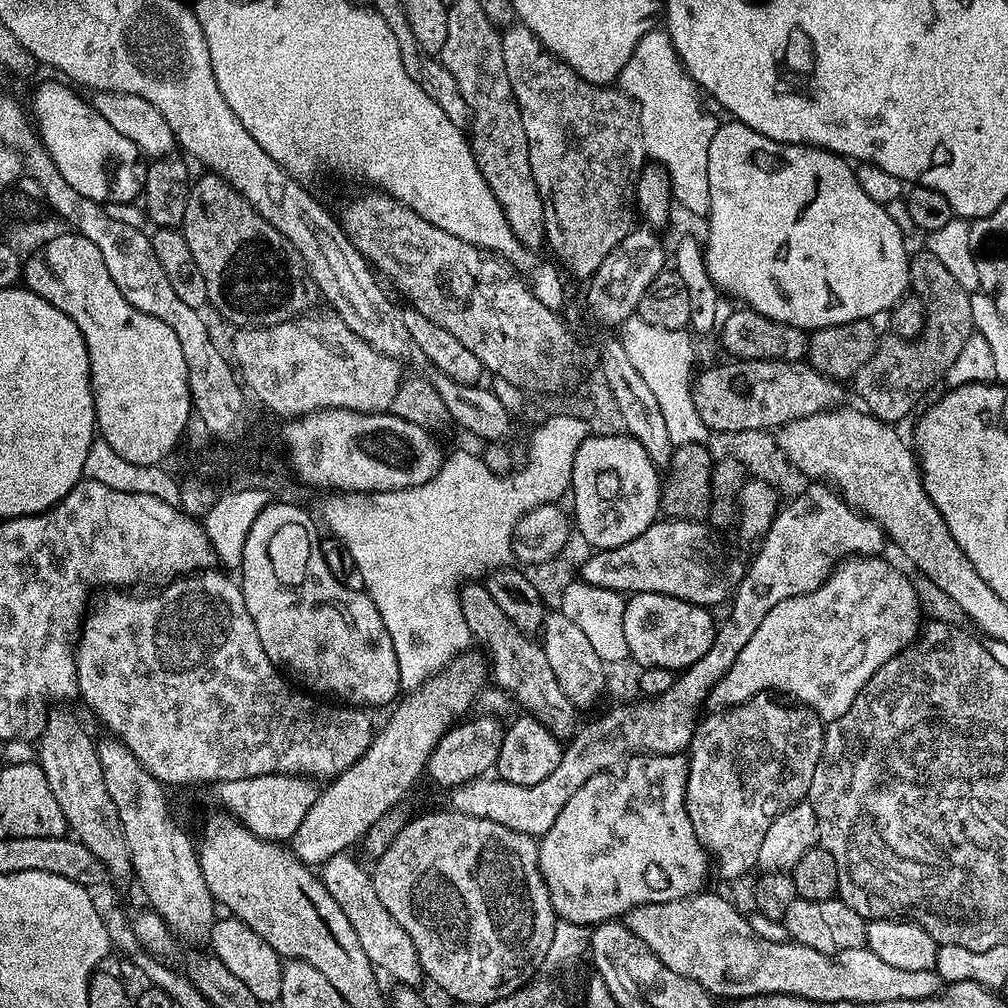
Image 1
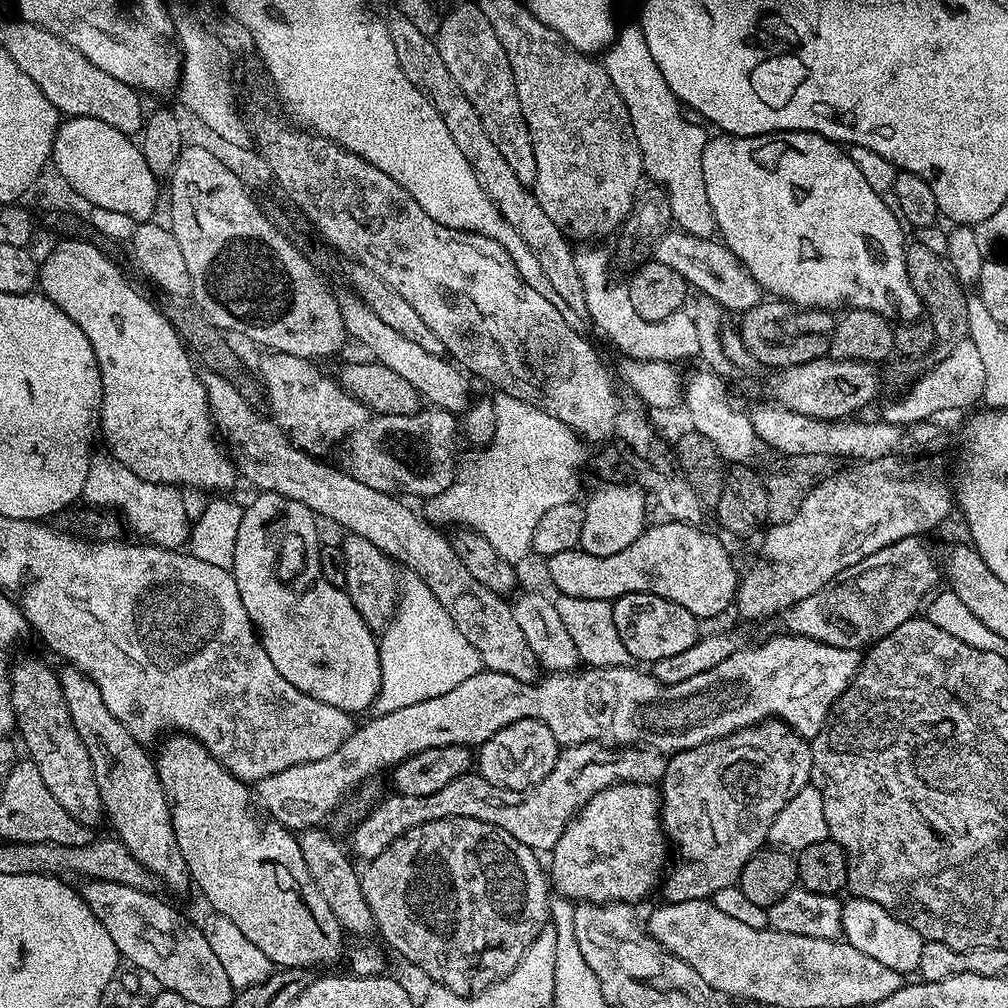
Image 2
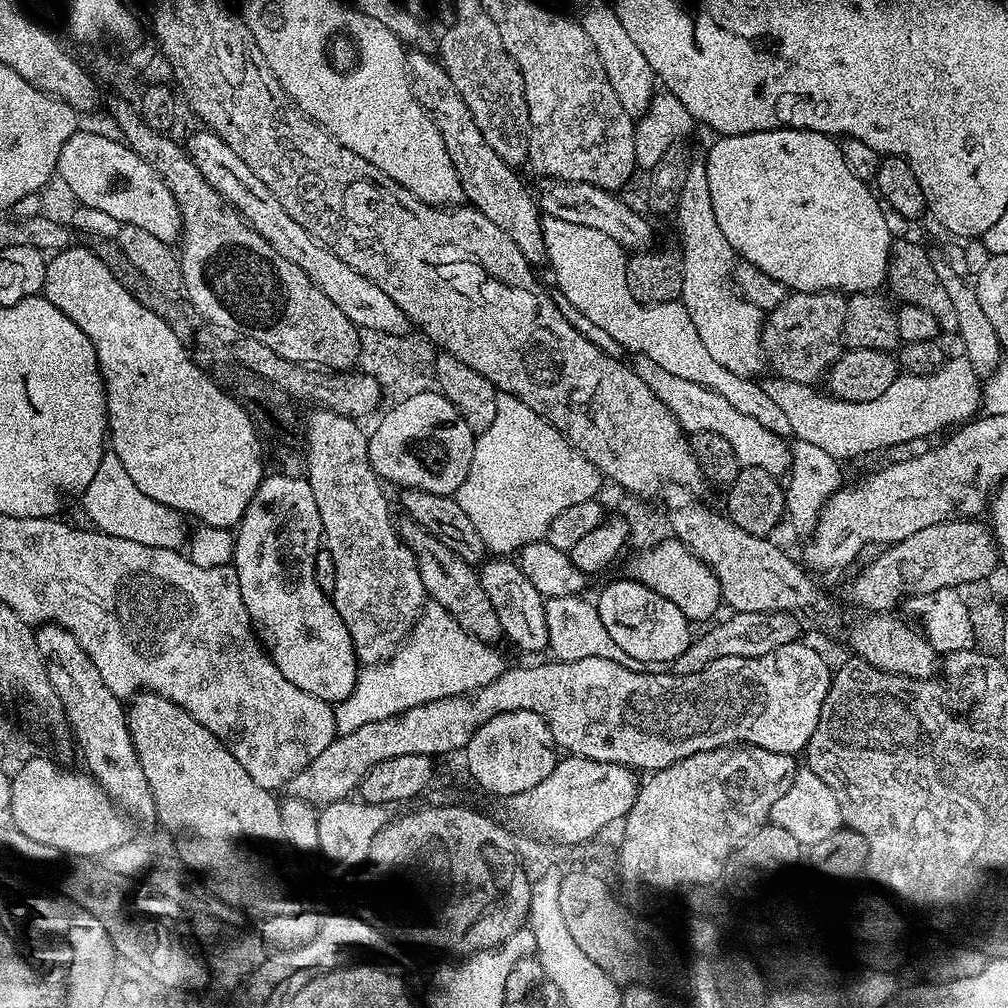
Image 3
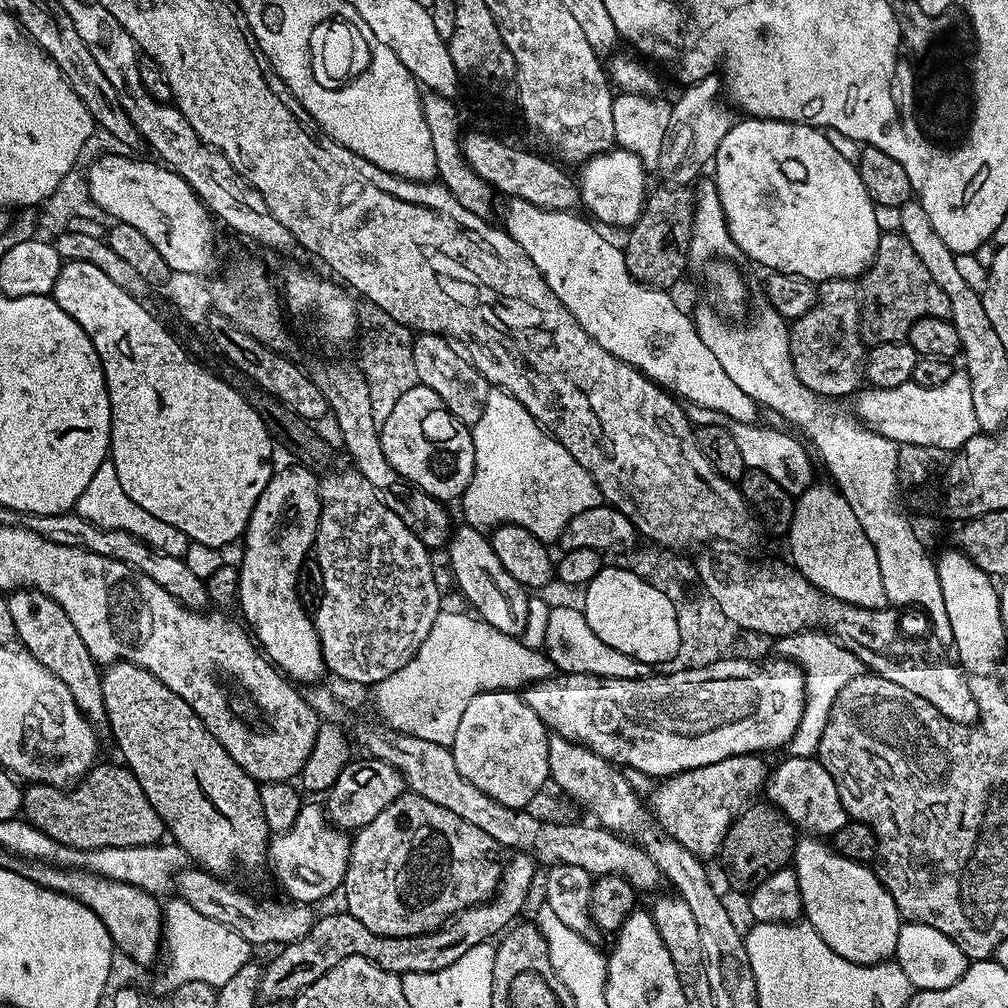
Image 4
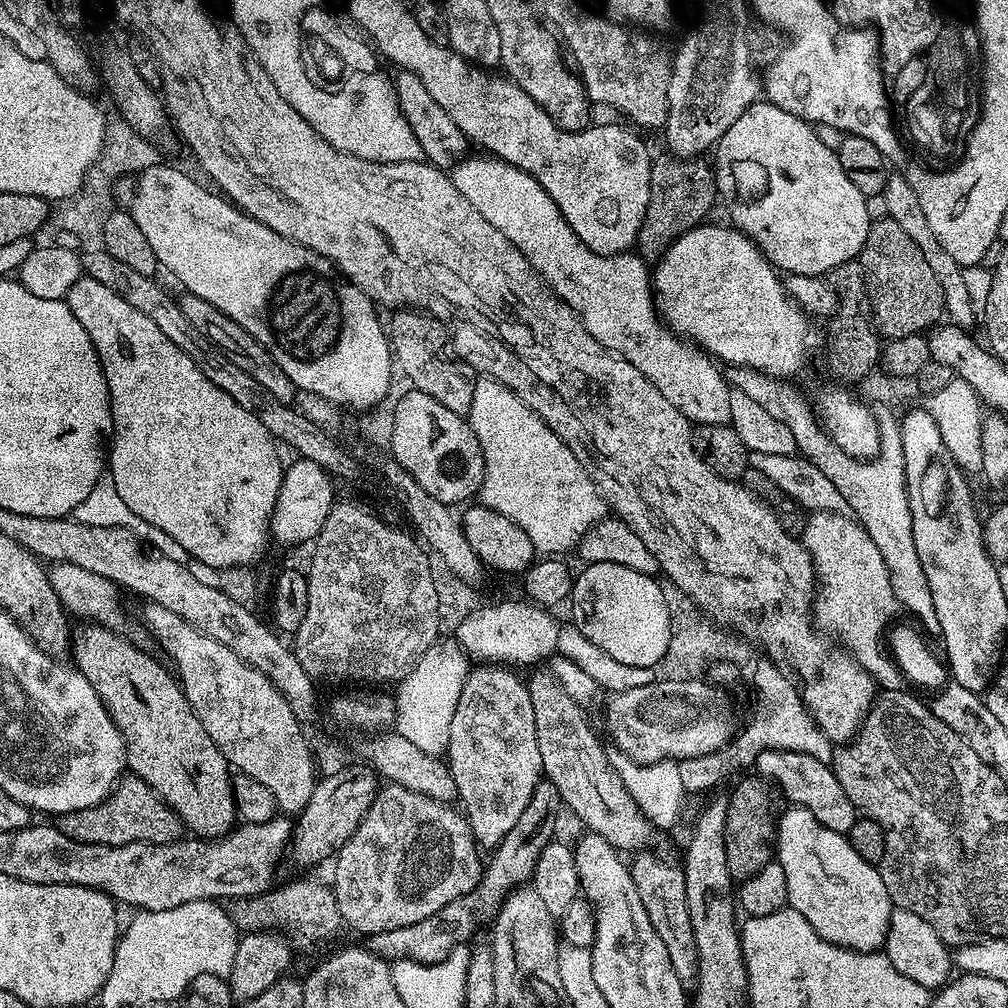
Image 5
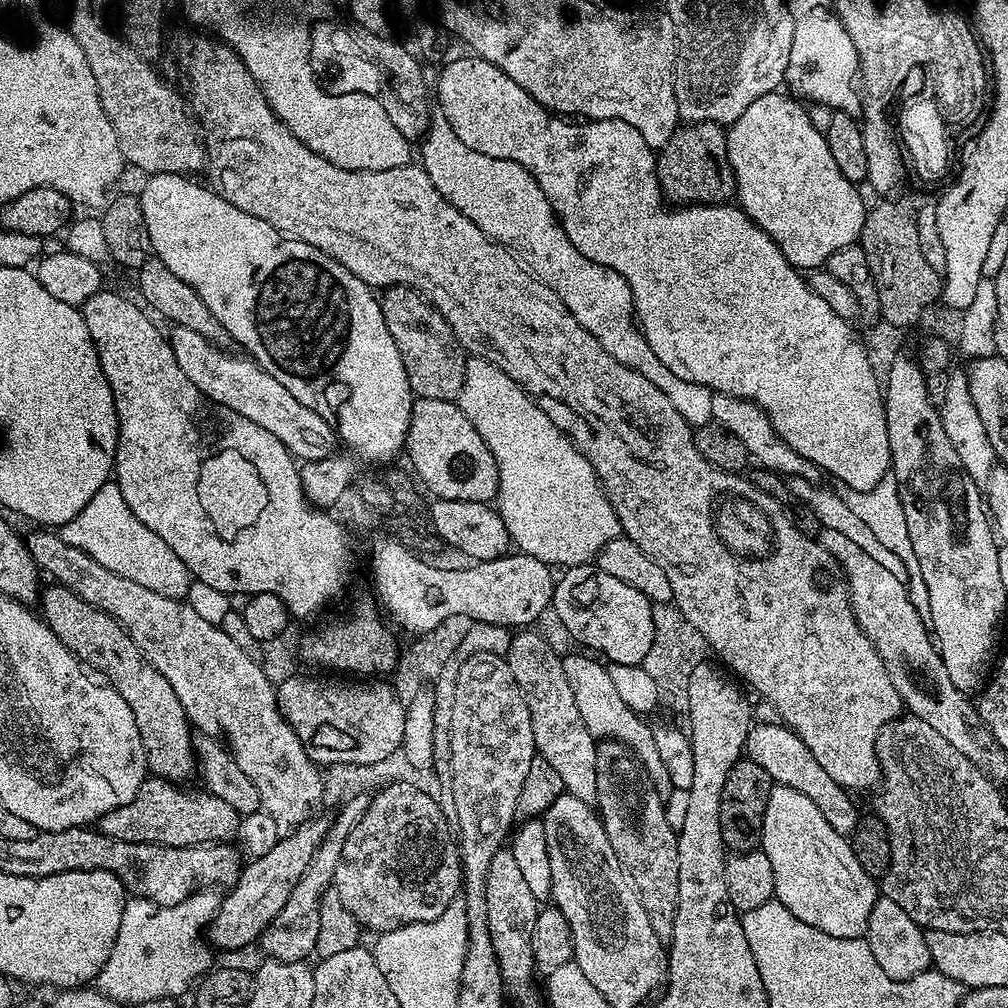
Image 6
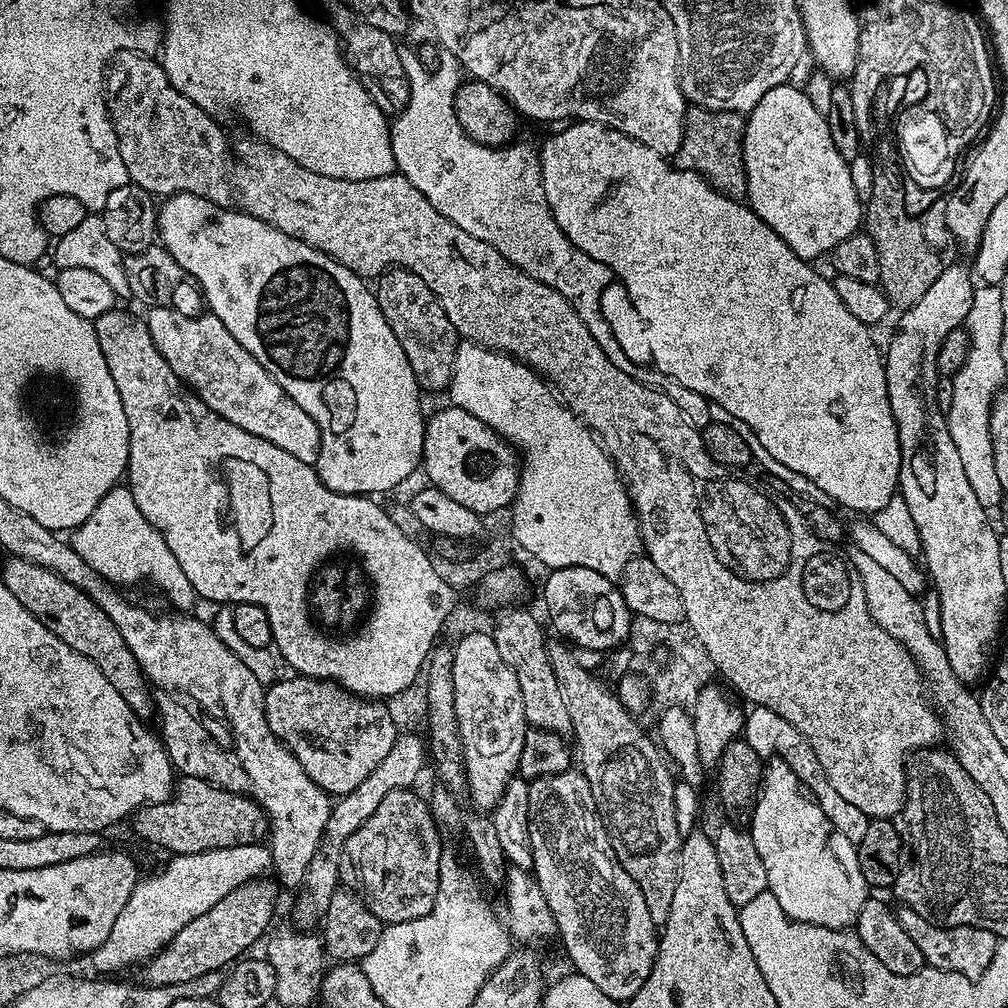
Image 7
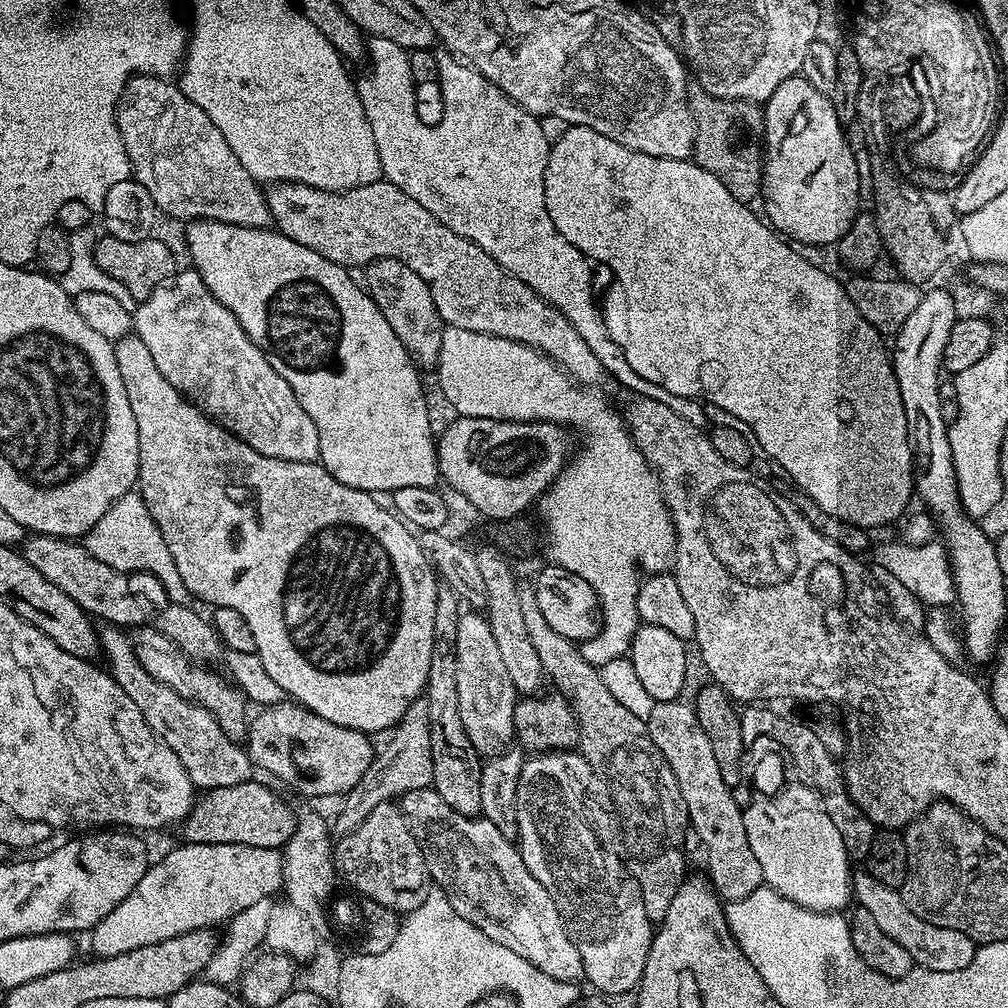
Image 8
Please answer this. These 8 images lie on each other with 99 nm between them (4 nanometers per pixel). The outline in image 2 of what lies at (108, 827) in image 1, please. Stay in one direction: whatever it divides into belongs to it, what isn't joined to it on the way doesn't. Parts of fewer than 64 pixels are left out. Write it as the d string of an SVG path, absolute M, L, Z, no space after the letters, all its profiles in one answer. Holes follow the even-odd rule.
M24 656L10 668L12 682L12 709L16 715L16 728L24 735L24 744L28 747L27 759L38 766L46 790L54 794L58 806L66 810L74 819L92 830L101 819L105 819L104 803L98 790L98 778L94 778L94 762L70 722L70 710L66 710L66 698L60 689L59 675L48 664Z

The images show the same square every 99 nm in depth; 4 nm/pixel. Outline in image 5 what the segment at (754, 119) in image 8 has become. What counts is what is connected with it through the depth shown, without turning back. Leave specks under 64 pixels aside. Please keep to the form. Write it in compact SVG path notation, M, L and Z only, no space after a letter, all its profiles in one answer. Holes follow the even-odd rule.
M663 155L653 159L650 170L650 202L638 237L638 252L644 258L659 257L684 232L705 223L709 219L708 211L718 204L716 174L713 165L709 161L707 164L707 159Z

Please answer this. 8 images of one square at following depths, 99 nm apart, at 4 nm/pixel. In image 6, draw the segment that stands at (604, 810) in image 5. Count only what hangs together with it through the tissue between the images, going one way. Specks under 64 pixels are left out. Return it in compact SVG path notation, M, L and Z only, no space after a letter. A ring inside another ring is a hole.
M520 630L511 637L506 659L514 674L514 682L524 693L524 701L530 710L530 726L534 730L534 742L537 753L543 757L554 770L558 770L564 783L564 791L574 798L592 802L596 799L596 753L598 741L586 730L586 722L582 722L582 714L578 714L578 702L574 698L574 690L570 690L570 681L566 679L566 670L561 653L556 653L536 630Z

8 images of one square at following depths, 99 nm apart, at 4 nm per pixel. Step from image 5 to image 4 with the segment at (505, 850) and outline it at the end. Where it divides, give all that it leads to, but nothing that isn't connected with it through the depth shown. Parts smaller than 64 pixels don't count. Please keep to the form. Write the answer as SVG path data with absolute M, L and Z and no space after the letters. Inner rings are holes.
M516 852L513 857L509 864L503 865L500 886L490 899L462 909L444 927L435 928L432 932L413 936L374 934L374 930L366 930L366 926L362 926L362 922L358 922L358 918L351 916L347 910L332 912L321 920L319 917L305 936L292 944L283 945L277 951L280 953L268 965L263 965L260 973L259 999L263 1003L265 1000L268 1004L276 1004L279 1000L291 1002L299 996L302 989L318 982L322 974L326 974L334 966L338 966L338 962L351 956L366 958L382 970L397 974L437 972L450 966L450 962L458 962L458 958L462 958L466 950L479 944L487 944L493 938L499 937L523 910L524 903L528 900L528 891L536 880L538 864L526 852Z

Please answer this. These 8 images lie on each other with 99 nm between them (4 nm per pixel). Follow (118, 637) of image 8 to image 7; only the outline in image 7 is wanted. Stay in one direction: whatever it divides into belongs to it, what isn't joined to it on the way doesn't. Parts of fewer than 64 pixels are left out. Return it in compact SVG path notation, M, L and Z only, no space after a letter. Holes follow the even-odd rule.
M160 694L154 700L154 716L155 719L160 719L158 735L164 741L164 749L168 751L173 769L180 776L202 778L222 790L230 790L241 794L251 793L250 774L246 774L246 770L241 766L240 761L227 747L224 749L208 733L207 726L195 716L197 713L187 703L184 703L185 705L179 704L175 699L177 699L175 695Z

